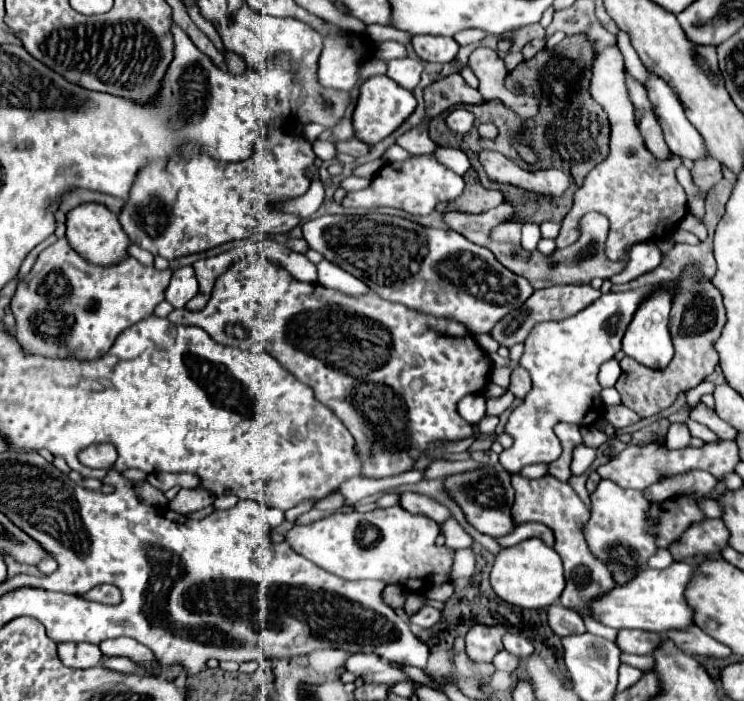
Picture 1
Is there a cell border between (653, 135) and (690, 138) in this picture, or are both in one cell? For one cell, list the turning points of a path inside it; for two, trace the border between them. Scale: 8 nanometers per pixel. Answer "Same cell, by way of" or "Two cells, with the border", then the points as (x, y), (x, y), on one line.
Two cells, with the border (646, 87), (649, 98), (653, 103), (655, 114), (660, 120), (667, 146), (669, 146), (672, 153)

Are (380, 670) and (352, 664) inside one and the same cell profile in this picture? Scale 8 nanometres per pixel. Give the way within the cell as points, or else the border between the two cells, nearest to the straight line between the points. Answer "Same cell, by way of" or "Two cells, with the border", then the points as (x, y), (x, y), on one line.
Same cell, by way of (367, 664)

